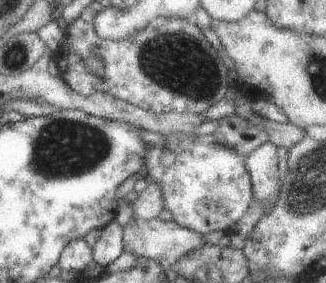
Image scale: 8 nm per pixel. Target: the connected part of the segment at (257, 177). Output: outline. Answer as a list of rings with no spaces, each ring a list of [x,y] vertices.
[[[267,141],[252,151],[244,161],[251,180],[252,195],[255,200],[265,203],[266,211],[275,205],[282,188],[278,152],[278,147]]]

